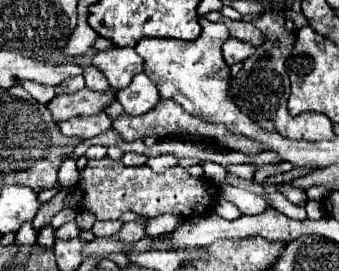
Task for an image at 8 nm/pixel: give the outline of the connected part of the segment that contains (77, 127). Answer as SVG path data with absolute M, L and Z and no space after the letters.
M105 113L89 115L89 117L73 117L63 123L59 123L59 129L65 137L77 137L77 139L91 139L99 133L111 129L111 119L105 117Z

